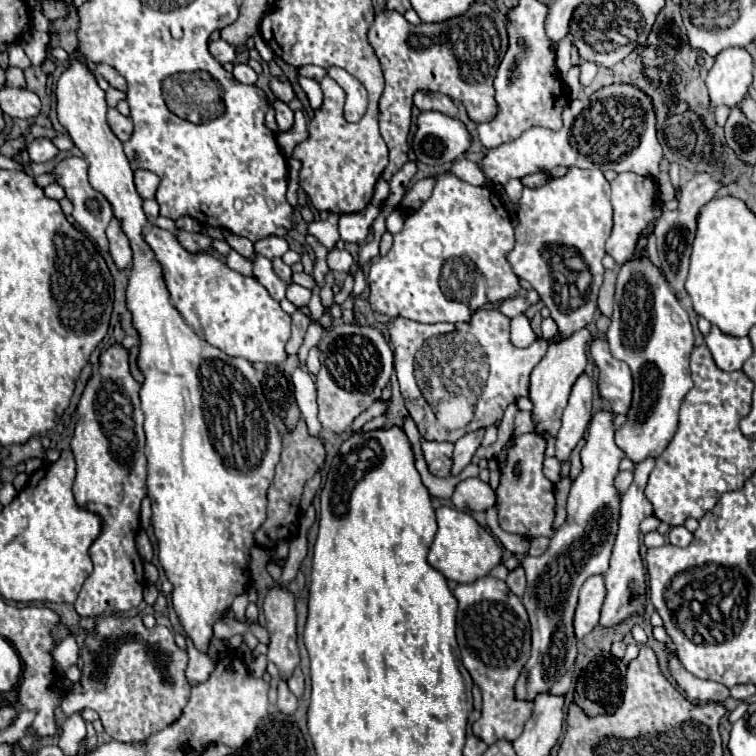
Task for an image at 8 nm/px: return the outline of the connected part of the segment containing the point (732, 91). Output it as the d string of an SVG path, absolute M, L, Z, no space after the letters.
M727 48L717 58L713 68L705 78L709 92L709 104L717 106L737 106L747 88L753 82L753 60L745 48Z

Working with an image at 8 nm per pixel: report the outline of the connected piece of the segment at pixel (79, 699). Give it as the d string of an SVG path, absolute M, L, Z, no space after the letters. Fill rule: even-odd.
M103 616L95 618L95 628L89 632L81 652L81 694L67 694L57 706L57 724L63 724L71 714L79 712L81 708L91 708L99 714L105 732L119 742L141 742L151 734L167 728L173 724L183 708L187 706L191 686L185 678L185 650L179 648L173 640L173 632L165 626L145 628L139 616ZM165 656L165 666L159 666L159 658Z

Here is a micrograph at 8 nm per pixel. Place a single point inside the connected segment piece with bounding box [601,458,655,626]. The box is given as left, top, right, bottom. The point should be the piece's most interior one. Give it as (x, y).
(625, 578)

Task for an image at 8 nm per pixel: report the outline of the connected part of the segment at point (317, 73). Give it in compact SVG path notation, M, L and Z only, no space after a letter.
M307 64L307 66L301 66L299 68L299 74L301 76L307 76L307 78L315 78L315 80L323 80L323 76L327 74L321 66L313 66L313 64Z

